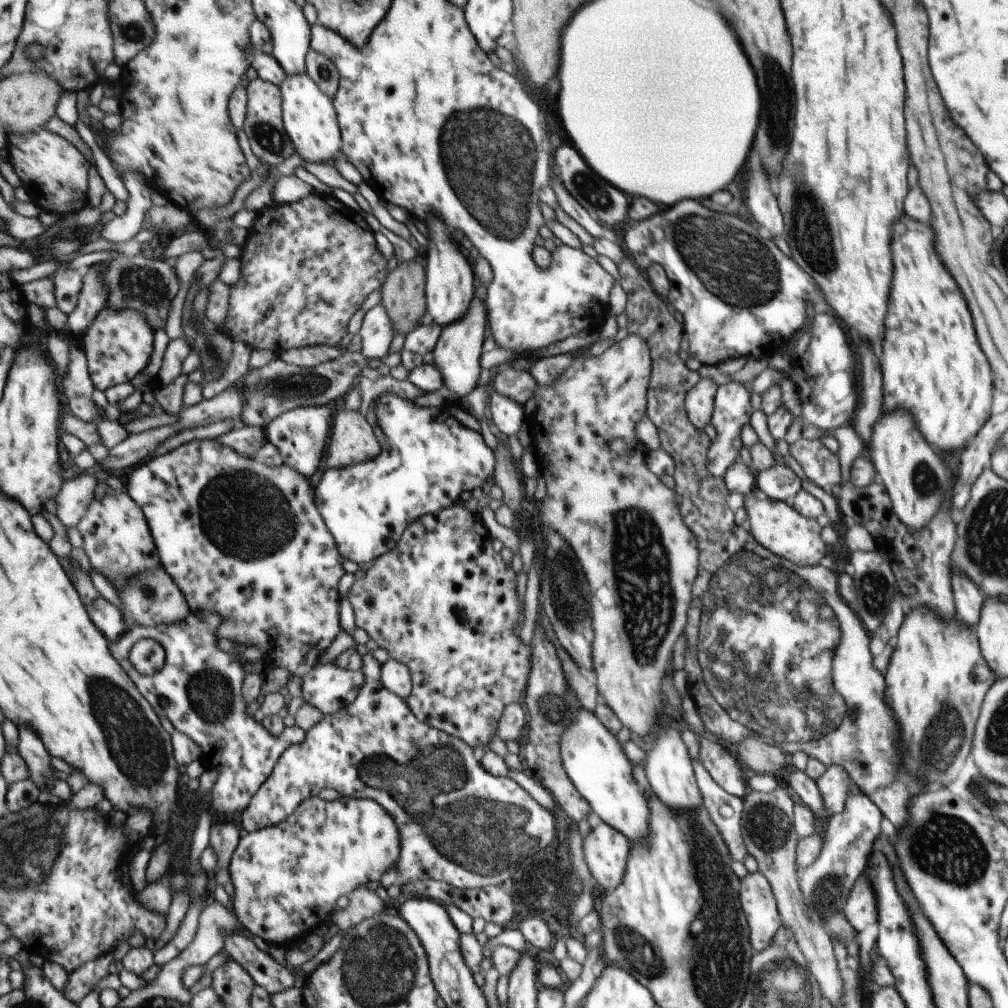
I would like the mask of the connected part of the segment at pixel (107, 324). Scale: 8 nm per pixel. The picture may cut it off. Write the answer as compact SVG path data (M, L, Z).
M107 306L98 312L98 317L80 336L81 349L88 358L88 369L97 389L104 392L121 382L135 380L151 362L155 331L146 316L135 309L113 310Z

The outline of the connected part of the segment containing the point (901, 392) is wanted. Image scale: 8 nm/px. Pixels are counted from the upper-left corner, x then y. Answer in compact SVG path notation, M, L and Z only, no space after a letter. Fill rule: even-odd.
M905 214L891 228L893 278L887 314L883 320L885 332L879 362L883 374L883 408L911 410L911 414L919 418L919 430L923 430L927 442L947 452L963 448L967 438L977 434L977 430L987 420L991 406L991 370L977 344L963 294L951 274L943 268L933 244L933 230L921 222L911 220Z

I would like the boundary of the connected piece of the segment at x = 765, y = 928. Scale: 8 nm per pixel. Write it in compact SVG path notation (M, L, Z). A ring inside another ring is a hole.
M757 870L747 873L739 883L738 897L742 898L742 907L745 912L746 921L749 924L750 945L754 952L763 950L769 946L775 931L781 926L780 916L776 909L776 902L767 879Z

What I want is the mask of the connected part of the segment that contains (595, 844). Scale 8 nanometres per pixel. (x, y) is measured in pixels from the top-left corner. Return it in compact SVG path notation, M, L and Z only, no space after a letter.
M601 821L582 839L586 868L603 890L622 884L631 844L622 832Z

